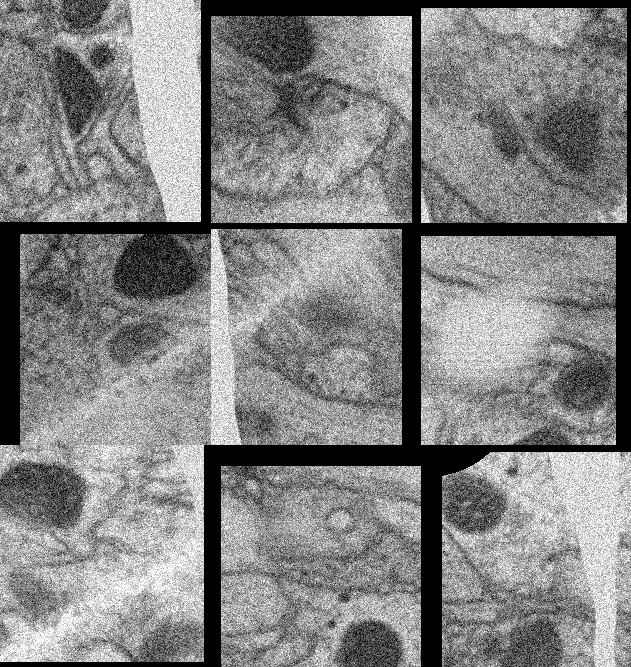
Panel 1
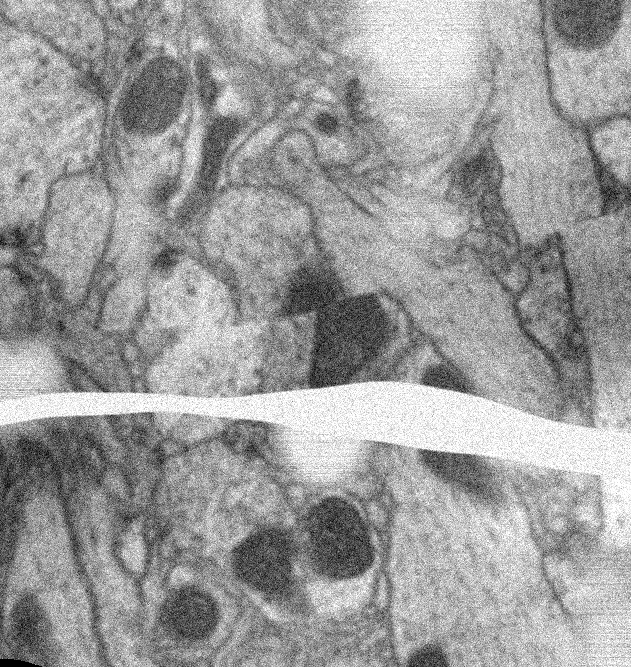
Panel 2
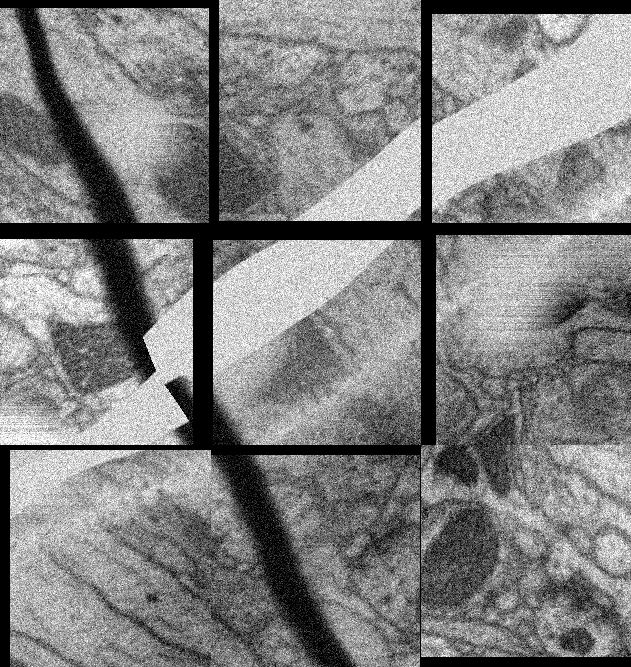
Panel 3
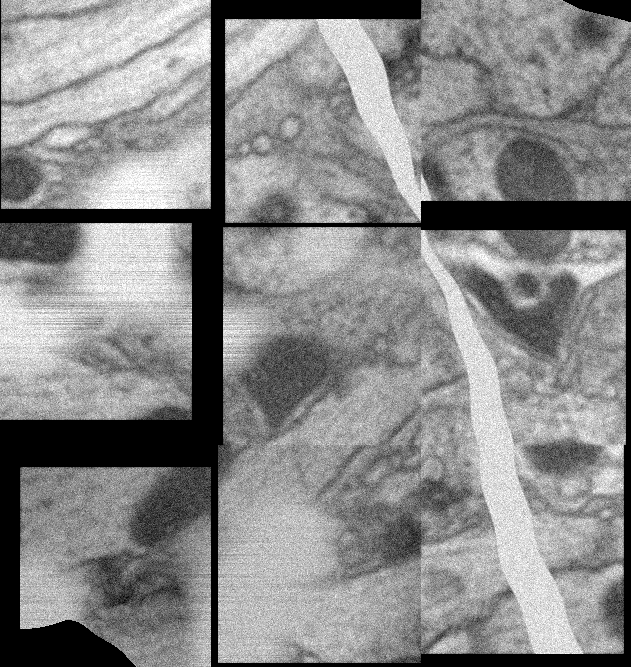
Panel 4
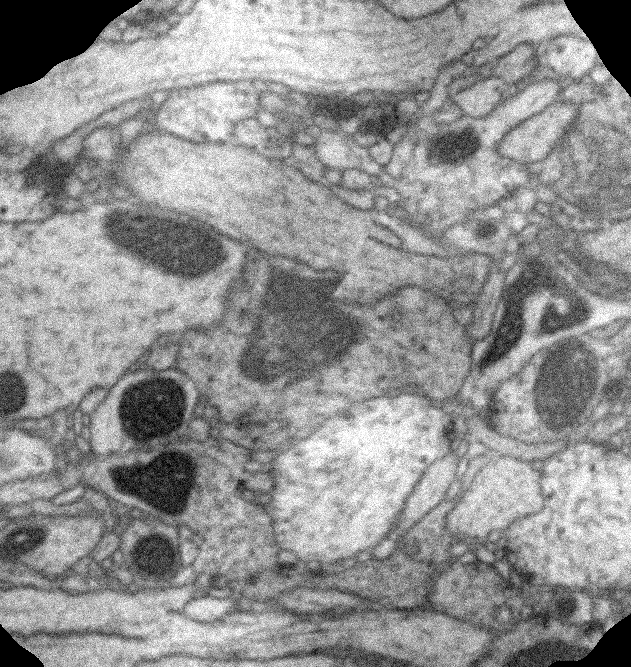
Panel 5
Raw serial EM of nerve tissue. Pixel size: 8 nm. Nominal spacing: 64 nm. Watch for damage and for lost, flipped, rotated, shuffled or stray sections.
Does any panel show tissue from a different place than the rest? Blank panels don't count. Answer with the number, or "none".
none

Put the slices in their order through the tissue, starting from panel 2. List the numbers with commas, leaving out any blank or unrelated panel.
2, 5, 4, 3, 1

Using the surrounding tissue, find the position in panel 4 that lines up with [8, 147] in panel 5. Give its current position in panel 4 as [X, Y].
[116, 630]

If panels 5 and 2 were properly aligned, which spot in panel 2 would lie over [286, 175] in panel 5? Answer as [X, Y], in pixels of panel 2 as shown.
[475, 271]

